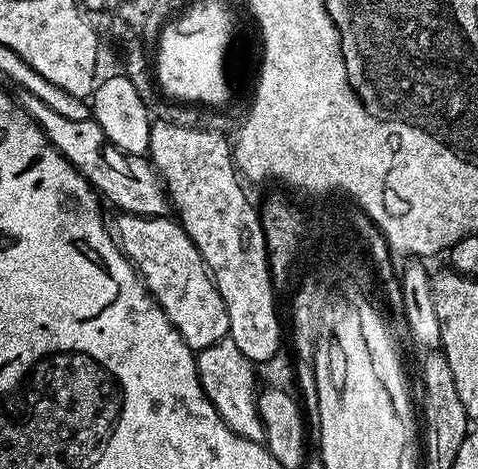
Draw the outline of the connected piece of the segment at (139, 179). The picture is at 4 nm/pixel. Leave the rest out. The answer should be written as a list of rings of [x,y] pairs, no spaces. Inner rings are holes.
[[[23,92],[21,94],[20,104],[27,117],[42,128],[48,140],[78,168],[79,173],[84,174],[95,190],[105,200],[107,197],[115,205],[115,210],[135,213],[141,217],[165,217],[171,212],[172,206],[166,186],[162,178],[158,176],[153,164],[146,159],[134,159],[130,161],[130,173],[126,169],[117,169],[102,154],[103,133],[95,120],[76,122],[64,119],[59,112],[52,111],[47,103],[42,103],[36,95],[30,93]]]

